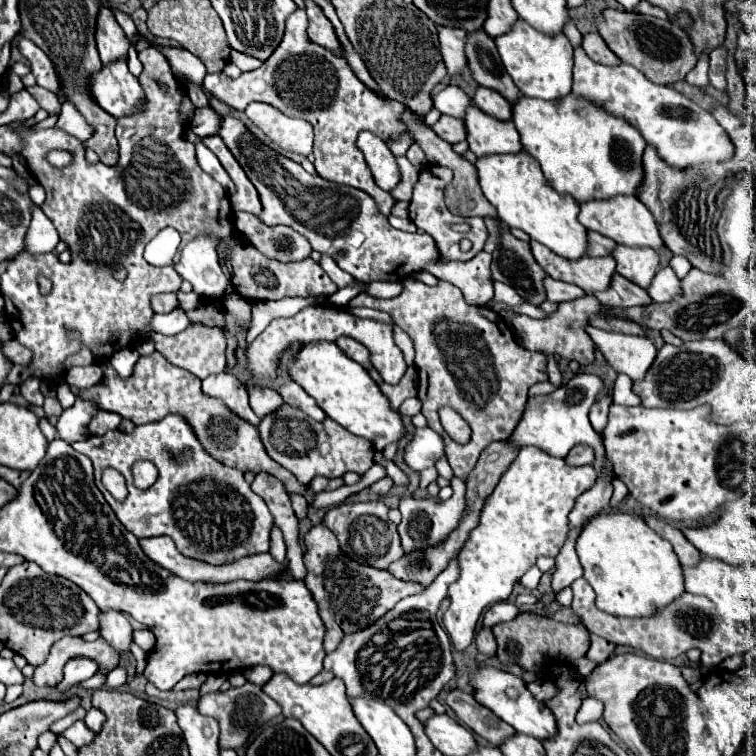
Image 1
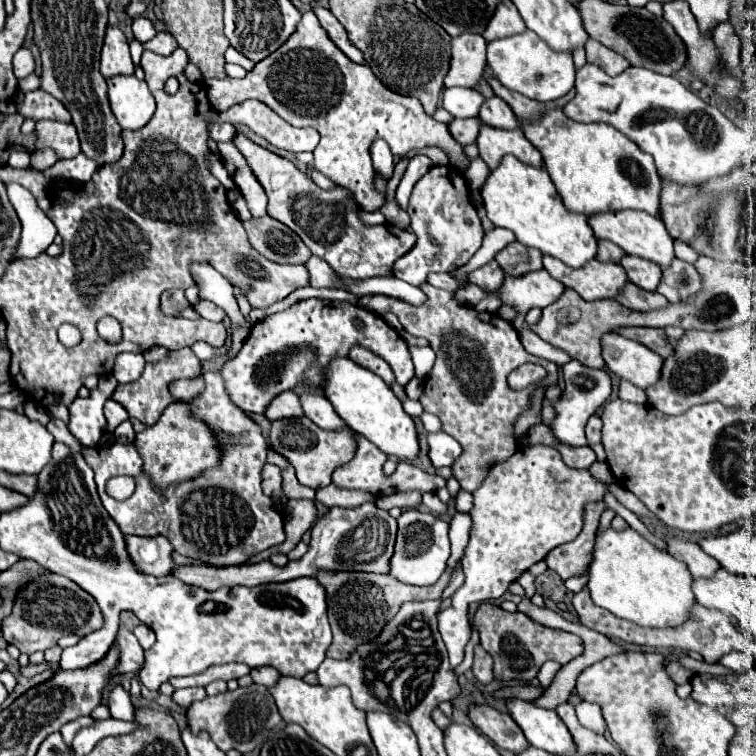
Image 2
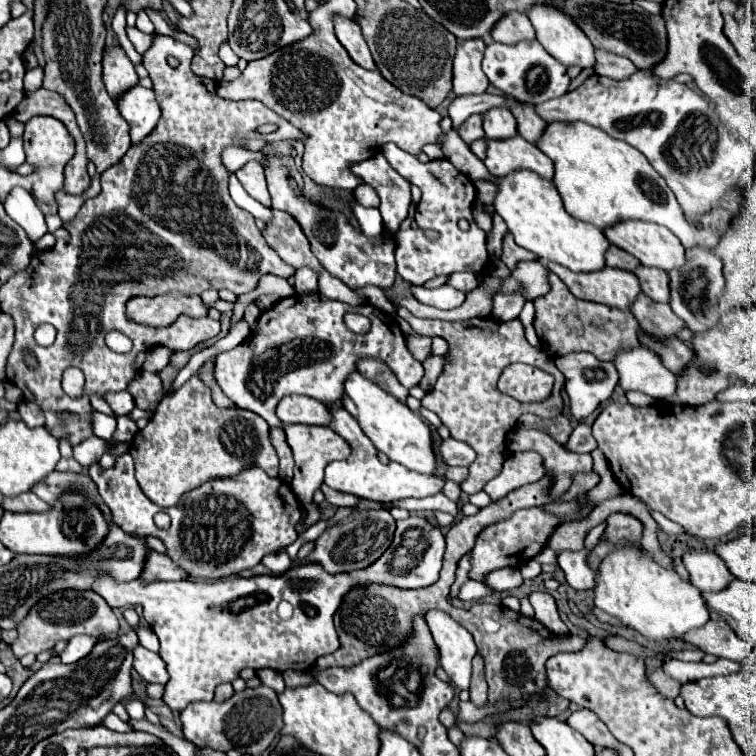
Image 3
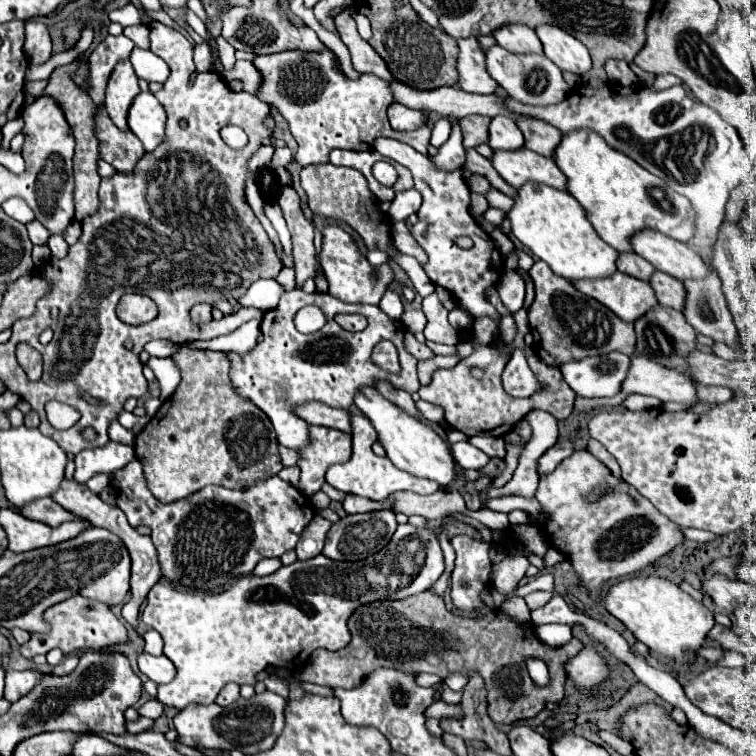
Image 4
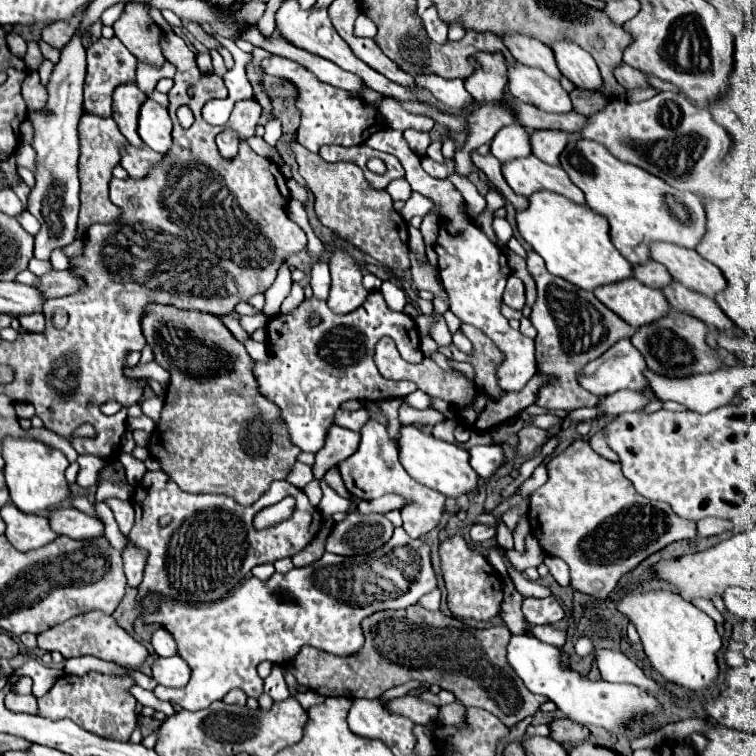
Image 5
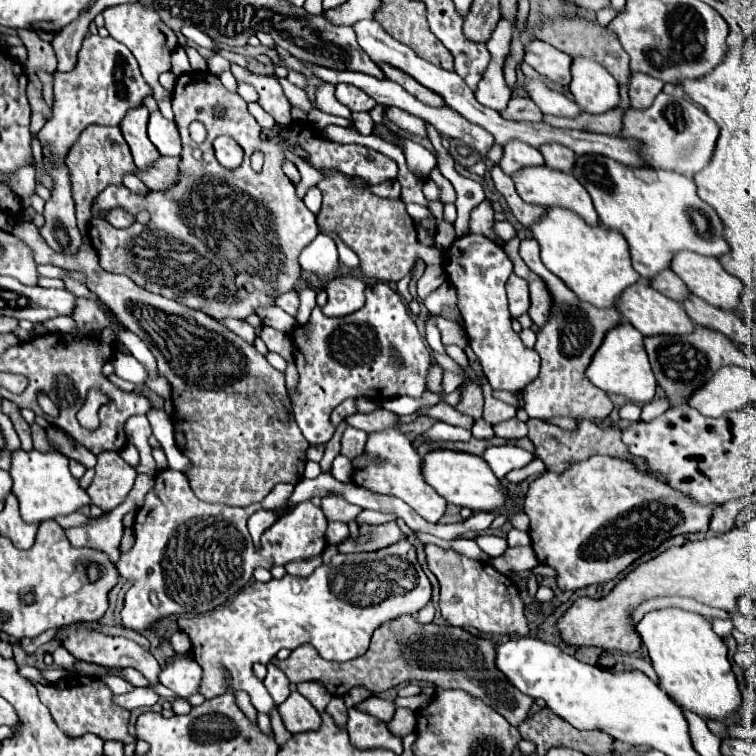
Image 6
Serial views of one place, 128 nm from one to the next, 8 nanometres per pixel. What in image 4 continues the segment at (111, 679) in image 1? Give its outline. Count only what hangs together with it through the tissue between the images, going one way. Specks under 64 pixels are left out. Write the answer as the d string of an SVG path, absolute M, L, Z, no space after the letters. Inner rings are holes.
M150 698L146 704L140 706L140 716L148 716L148 718L158 718L164 714L164 704L160 704L158 698Z

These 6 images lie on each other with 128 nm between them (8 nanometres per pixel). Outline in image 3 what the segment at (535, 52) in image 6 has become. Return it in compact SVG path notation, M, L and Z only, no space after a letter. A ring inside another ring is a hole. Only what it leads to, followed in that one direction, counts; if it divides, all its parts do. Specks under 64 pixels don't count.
M510 12L494 26L492 38L500 44L518 44L520 40L534 40L536 32L526 14Z

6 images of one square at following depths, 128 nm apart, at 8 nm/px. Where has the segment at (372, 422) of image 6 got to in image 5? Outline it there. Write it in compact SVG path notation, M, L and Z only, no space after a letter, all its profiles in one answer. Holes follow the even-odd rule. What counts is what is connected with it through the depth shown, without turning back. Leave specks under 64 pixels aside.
M360 408L356 412L344 412L344 410L338 410L336 412L336 424L342 426L342 428L348 428L348 430L360 430L368 420L370 420L370 414L366 408Z

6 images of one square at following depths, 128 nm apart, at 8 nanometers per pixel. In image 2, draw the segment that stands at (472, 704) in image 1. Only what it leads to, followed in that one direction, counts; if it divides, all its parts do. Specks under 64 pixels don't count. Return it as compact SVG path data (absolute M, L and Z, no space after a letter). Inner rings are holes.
M490 706L470 708L470 720L498 746L510 750L514 754L524 752L528 748L528 740L522 736L522 728L508 716Z

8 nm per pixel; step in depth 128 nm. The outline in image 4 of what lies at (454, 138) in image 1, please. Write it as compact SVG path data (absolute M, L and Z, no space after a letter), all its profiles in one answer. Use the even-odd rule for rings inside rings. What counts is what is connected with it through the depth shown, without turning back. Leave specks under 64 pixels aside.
M464 116L460 120L464 148L476 148L482 142L488 142L488 124L492 122L490 116Z

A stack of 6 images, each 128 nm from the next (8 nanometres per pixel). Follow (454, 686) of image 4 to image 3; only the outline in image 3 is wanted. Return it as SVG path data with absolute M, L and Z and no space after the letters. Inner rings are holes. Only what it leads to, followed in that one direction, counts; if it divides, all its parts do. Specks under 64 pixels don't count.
M440 610L428 612L426 624L430 626L434 642L440 648L440 666L446 670L450 684L458 686L458 690L468 690L472 676L470 662L476 654L472 634Z

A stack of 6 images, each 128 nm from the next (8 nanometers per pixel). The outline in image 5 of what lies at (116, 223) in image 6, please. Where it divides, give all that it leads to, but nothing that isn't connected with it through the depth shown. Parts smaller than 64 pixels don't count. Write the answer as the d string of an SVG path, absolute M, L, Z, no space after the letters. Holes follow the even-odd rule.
M82 114L80 126L80 160L78 160L78 172L80 172L80 216L78 216L78 232L84 234L94 222L110 224L116 218L120 218L122 210L114 206L108 198L108 184L112 178L112 170L116 164L120 164L120 152L126 146L126 138L120 134L116 122L112 118L100 118L94 114Z

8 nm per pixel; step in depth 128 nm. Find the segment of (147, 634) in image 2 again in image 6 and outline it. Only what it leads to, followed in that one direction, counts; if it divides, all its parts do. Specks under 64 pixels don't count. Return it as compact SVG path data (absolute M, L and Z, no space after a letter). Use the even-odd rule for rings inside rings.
M182 630L174 632L174 634L170 636L170 642L172 642L172 646L174 646L176 652L190 652L190 650L192 650L190 636L188 636L186 632L182 632Z

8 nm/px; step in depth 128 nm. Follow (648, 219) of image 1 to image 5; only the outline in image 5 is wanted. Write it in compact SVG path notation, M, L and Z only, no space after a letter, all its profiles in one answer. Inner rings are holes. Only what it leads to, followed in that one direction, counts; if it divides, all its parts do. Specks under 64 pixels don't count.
M656 242L650 246L650 252L652 260L664 264L674 280L708 298L714 298L728 286L720 268L704 260L696 250L680 248L666 242Z

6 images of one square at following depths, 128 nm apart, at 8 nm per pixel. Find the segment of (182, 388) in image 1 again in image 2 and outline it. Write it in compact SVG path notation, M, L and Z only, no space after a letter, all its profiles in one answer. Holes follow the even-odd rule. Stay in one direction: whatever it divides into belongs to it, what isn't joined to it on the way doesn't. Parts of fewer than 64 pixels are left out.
M182 348L162 362L146 364L144 374L138 380L128 384L118 384L118 388L114 390L114 400L118 400L128 410L130 418L138 418L146 426L152 426L160 418L164 408L170 402L174 402L174 398L168 392L168 384L176 378L196 378L196 376L200 376L200 360L192 354L190 348ZM292 466L288 470L282 470L282 478L284 478L284 496L286 498L306 498L306 500L314 500L316 490L300 486L300 482L294 476L294 468Z

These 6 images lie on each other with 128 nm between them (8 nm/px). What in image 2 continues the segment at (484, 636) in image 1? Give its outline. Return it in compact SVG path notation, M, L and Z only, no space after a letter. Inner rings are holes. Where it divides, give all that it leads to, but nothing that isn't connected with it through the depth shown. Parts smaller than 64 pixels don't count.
M482 646L474 648L472 674L474 674L476 682L482 684L482 686L488 684L488 682L492 682L492 658L490 658L490 654Z

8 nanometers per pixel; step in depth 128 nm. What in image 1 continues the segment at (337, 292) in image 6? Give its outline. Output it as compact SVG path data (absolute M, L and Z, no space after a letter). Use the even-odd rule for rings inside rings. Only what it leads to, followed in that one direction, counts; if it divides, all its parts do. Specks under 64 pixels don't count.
M222 118L220 136L260 194L262 212L258 218L264 224L284 224L294 228L298 234L302 234L310 242L310 246L316 252L334 258L336 264L344 272L352 274L356 280L402 282L404 276L408 276L408 272L428 270L436 278L446 280L454 284L456 288L460 288L468 304L484 306L494 296L494 286L492 286L494 282L490 276L492 256L488 252L478 252L468 262L440 264L434 240L428 234L422 234L422 232L408 234L408 232L392 228L386 216L378 212L374 200L366 192L352 186L328 182L320 176L310 176L298 162L286 156L280 156L268 146L264 146L236 118ZM356 232L364 236L364 242L358 246L348 242L348 238Z

